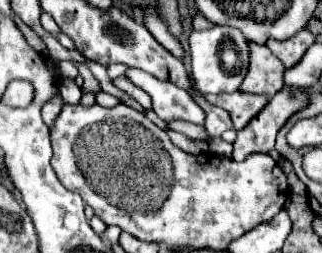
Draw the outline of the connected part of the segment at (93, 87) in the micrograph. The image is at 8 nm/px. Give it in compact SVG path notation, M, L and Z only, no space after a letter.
M75 63L75 65L84 79L82 86L83 91L93 92L95 95L97 95L97 93L101 93L101 85L99 85L98 80L94 77L88 67L80 63Z

